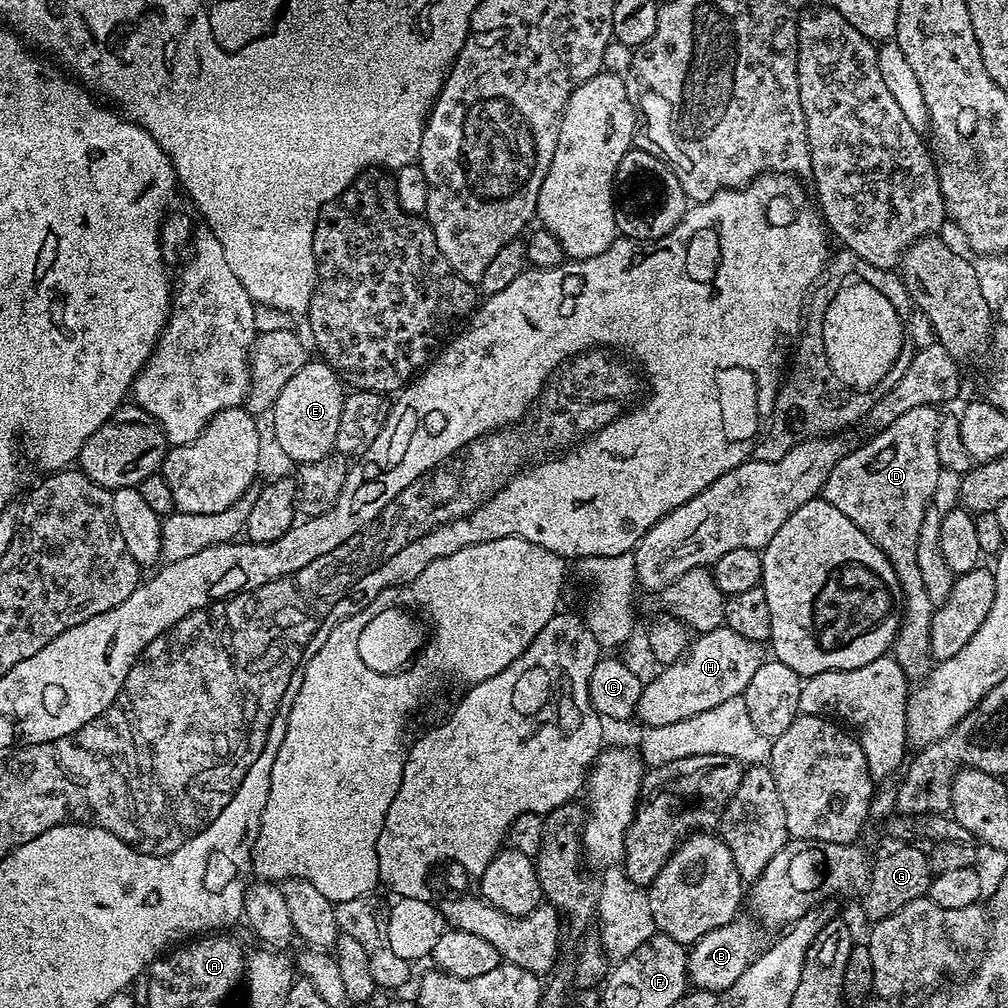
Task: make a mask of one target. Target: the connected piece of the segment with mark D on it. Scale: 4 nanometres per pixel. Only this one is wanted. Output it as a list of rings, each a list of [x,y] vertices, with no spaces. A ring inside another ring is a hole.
[[[923,404],[906,410],[894,418],[890,426],[875,433],[873,440],[861,448],[845,451],[844,457],[830,470],[822,498],[842,510],[894,568],[900,583],[903,607],[896,641],[890,652],[902,666],[909,681],[919,682],[932,671],[934,661],[930,650],[930,622],[934,606],[926,594],[926,585],[918,567],[918,529],[922,527],[924,512],[933,503],[932,495],[940,484],[942,469],[938,462],[938,426],[942,419],[939,407]]]

